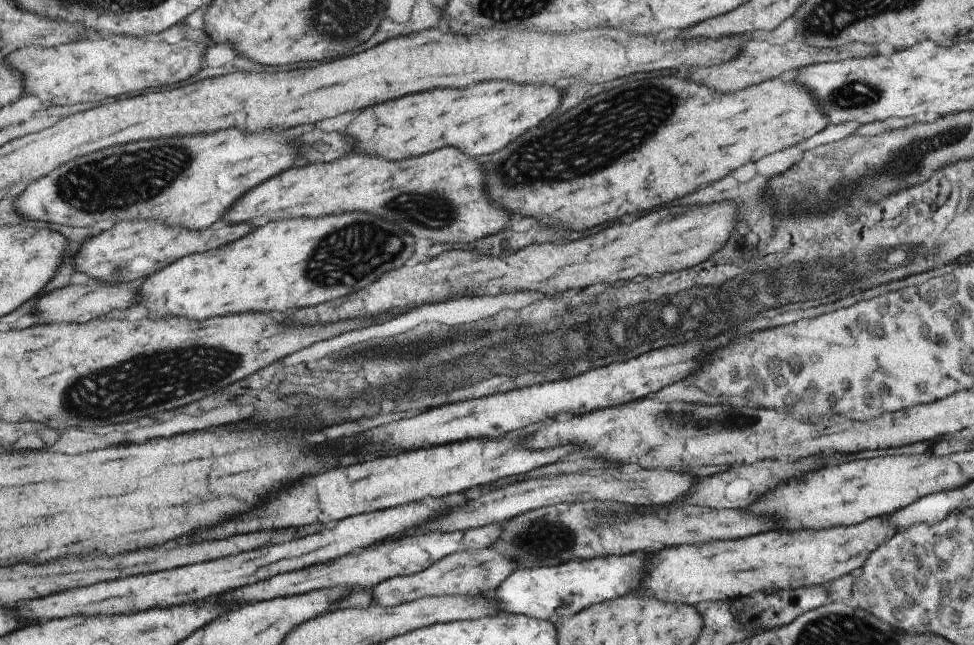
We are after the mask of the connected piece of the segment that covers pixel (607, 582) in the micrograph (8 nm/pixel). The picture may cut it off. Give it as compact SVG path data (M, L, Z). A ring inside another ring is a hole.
M627 554L627 556L609 556L609 558L593 558L589 562L569 562L561 566L539 567L510 572L496 589L487 593L493 595L500 604L500 610L525 614L531 618L569 618L577 610L601 600L615 598L619 594L629 592L637 586L637 578L641 578L643 554Z

